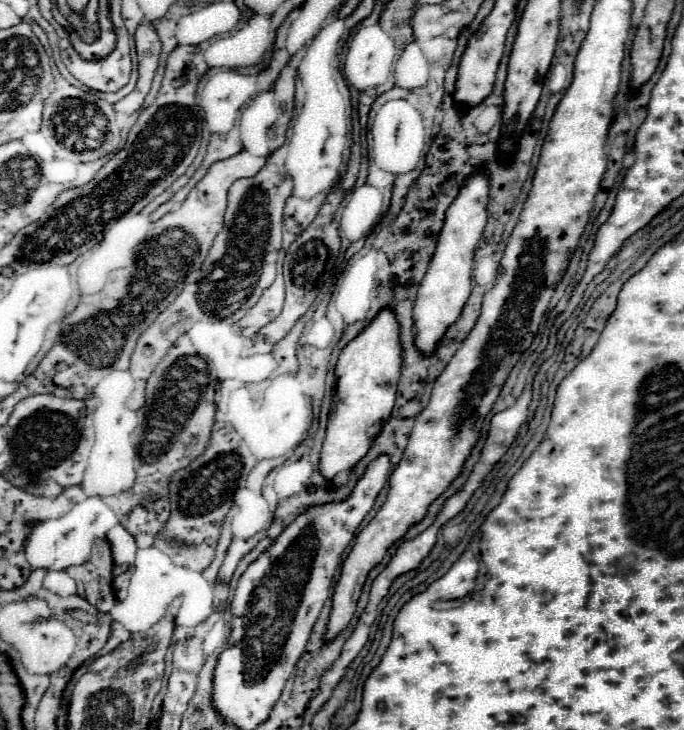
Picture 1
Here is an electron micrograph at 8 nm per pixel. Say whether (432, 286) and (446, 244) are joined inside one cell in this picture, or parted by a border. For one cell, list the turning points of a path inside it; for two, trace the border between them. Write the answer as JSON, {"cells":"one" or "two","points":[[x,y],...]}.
{"cells":"one","points":[[438,266]]}

